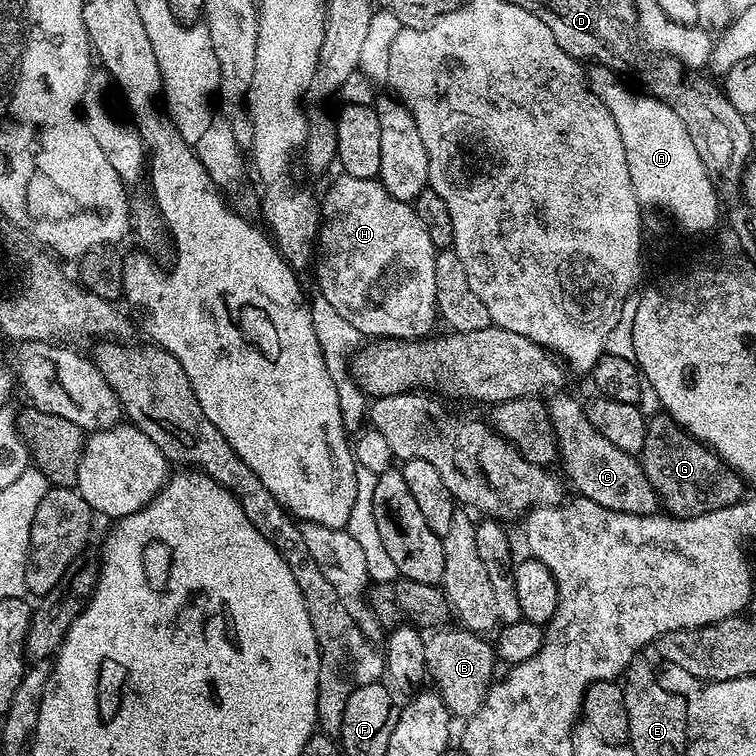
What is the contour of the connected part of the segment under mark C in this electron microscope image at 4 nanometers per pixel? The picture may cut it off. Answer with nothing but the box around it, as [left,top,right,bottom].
[546,390,658,516]

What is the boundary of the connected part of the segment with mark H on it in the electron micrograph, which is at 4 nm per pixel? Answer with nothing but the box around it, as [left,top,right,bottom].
[314,174,438,340]

